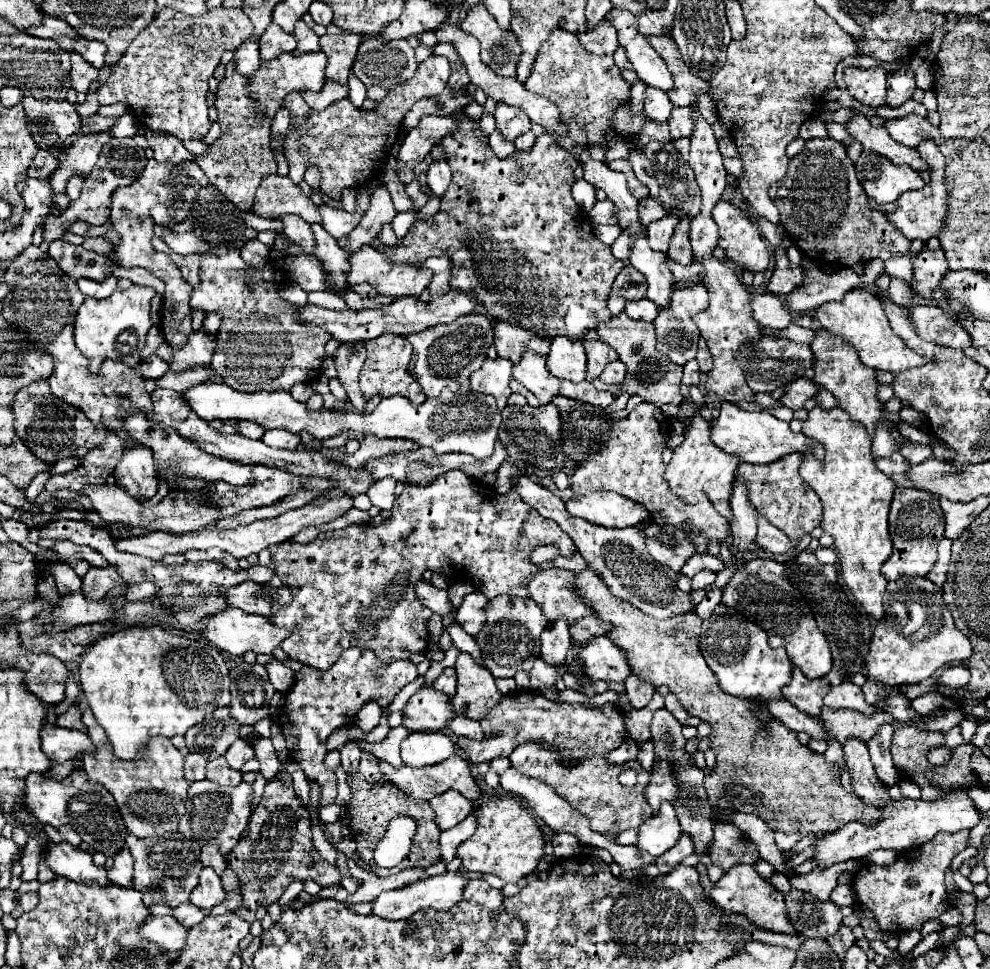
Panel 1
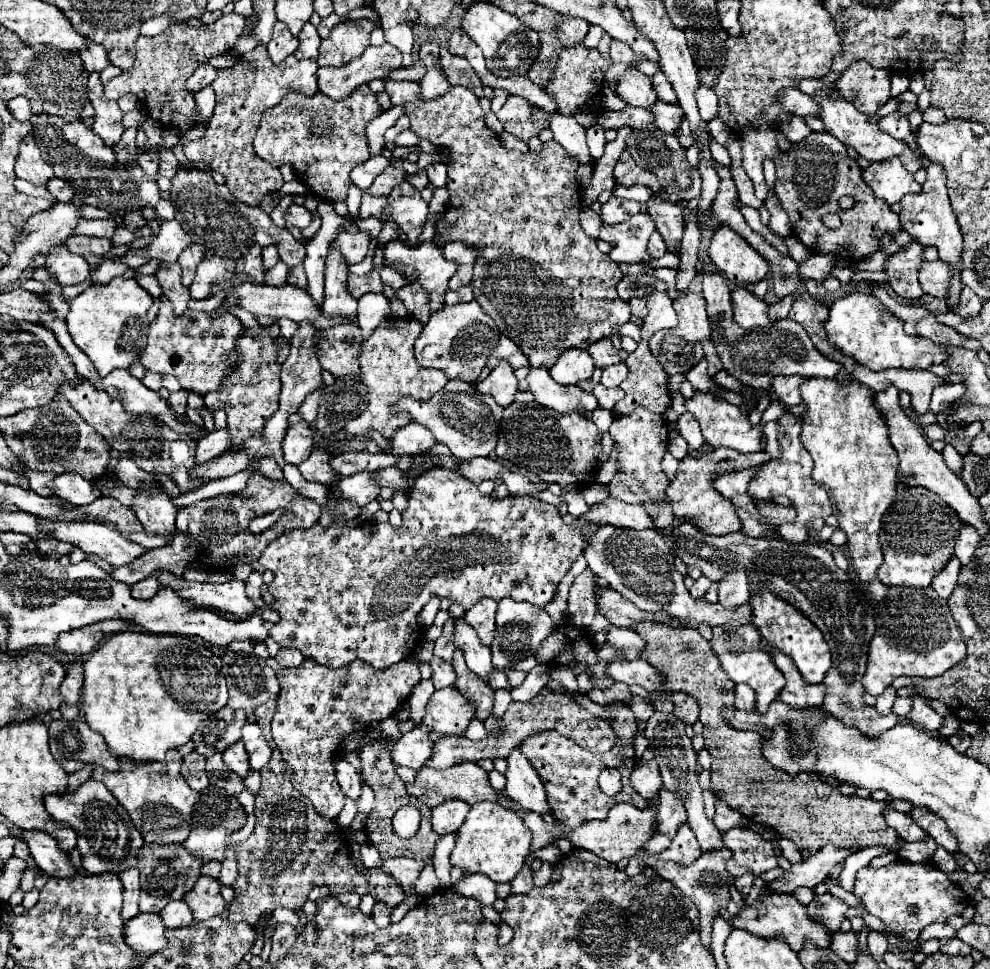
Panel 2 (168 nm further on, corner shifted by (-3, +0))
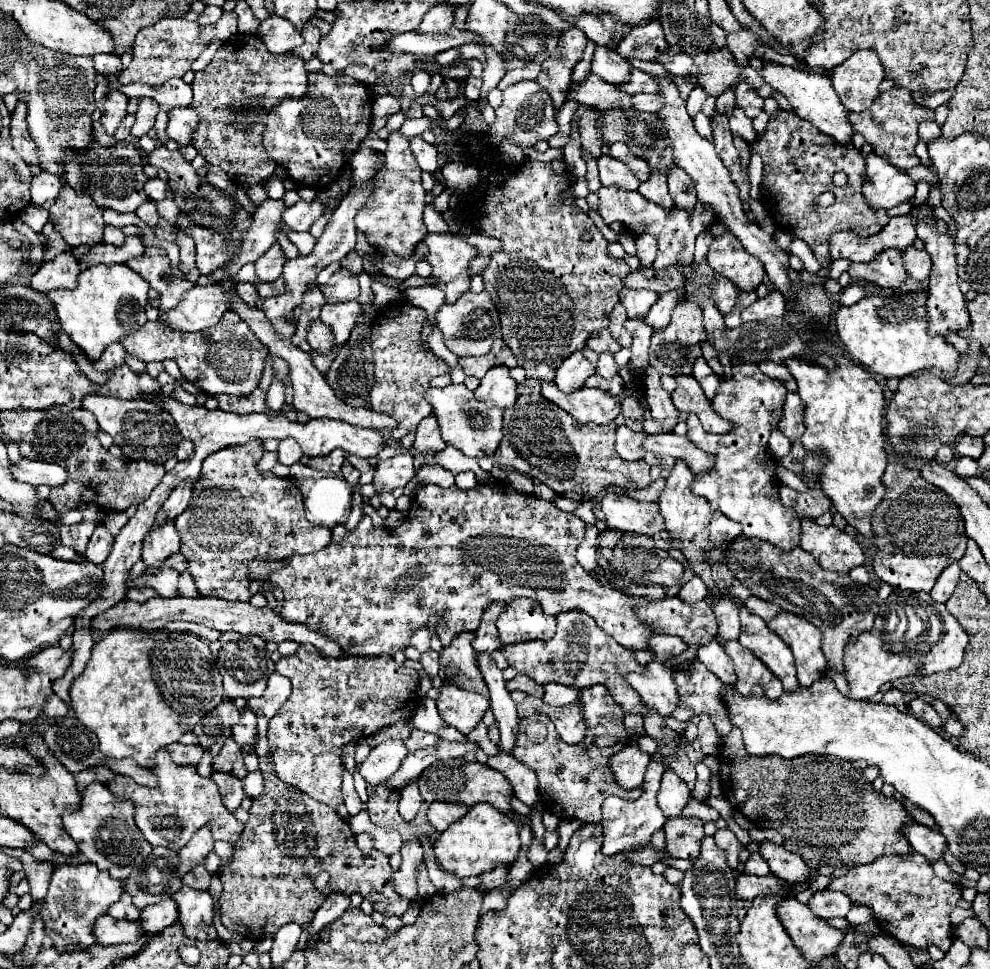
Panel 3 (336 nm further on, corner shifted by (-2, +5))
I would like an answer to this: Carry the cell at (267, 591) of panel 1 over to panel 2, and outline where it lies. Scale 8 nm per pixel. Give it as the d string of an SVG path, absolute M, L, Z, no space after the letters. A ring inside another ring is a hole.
M228 580L222 584L212 582L188 582L176 590L176 594L184 600L196 602L198 606L212 606L220 612L232 614L236 618L250 618L254 614L262 616L266 621L278 622L280 616L271 608L258 608L256 602L246 594L246 582L242 580Z

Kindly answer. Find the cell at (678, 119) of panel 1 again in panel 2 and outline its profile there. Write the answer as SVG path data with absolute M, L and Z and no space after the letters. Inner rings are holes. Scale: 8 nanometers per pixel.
M658 100L658 106L654 106L652 114L656 118L656 126L664 134L676 134L676 130L680 128L680 124L684 120L684 112L678 104L666 104L662 100Z

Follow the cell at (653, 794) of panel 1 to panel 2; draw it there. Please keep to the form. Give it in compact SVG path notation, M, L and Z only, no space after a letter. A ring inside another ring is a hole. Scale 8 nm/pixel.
M640 760L638 766L634 768L632 776L630 776L630 782L632 782L634 790L642 798L646 798L646 800L656 800L658 798L658 792L664 788L662 786L660 770L656 768L656 762L654 760L650 760L650 762Z

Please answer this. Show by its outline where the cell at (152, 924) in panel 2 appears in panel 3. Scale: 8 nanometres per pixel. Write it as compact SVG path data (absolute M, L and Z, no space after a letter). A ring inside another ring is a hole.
M109 915L97 917L97 921L95 921L91 931L95 935L95 943L101 945L101 947L137 941L137 937L145 935L139 921L135 921L135 923L131 923L131 921L117 921L117 919L109 917Z

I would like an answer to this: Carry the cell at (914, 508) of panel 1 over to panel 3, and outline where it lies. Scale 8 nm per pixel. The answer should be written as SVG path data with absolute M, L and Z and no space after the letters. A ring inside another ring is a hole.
M901 463L887 465L887 471L883 475L883 487L885 487L885 497L875 507L871 517L873 545L877 547L873 559L873 571L883 583L889 583L895 591L931 591L941 571L947 565L959 561L965 553L967 535L959 507L945 491L925 481L917 469L907 469Z

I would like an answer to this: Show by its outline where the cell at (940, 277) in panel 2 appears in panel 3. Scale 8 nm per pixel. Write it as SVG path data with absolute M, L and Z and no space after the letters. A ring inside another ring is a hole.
M913 245L907 247L903 251L903 265L905 265L907 273L917 281L925 281L929 277L931 261L929 261L929 253L925 253L925 249L915 249Z

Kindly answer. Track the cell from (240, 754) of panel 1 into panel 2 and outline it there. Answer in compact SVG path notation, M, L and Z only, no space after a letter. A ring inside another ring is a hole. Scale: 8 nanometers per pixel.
M236 742L234 746L230 746L228 750L224 750L224 762L226 766L240 774L242 778L248 774L250 766L248 766L248 754L246 754L246 748L244 748L244 742Z

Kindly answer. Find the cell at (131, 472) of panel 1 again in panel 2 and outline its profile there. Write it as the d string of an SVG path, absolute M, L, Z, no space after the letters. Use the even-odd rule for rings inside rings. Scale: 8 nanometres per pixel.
M154 480L150 486L140 484L132 500L132 510L136 512L138 520L146 526L148 534L168 536L174 532L178 508L174 506L172 498L162 490L160 482Z

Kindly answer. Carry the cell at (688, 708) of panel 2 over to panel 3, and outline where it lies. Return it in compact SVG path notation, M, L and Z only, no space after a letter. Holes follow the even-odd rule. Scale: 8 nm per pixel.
M693 659L685 669L677 669L673 681L681 697L677 713L673 713L675 719L689 721L693 715L705 713L723 737L729 735L732 724L725 717L725 705L721 705L721 691L725 685L707 671L699 659Z

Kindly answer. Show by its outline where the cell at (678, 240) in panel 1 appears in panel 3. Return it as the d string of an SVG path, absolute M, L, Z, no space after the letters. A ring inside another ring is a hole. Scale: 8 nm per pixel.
M651 169L651 175L647 181L643 181L637 189L647 201L653 201L657 205L661 205L663 209L673 209L673 199L667 191L667 175L661 173L661 171L655 171Z

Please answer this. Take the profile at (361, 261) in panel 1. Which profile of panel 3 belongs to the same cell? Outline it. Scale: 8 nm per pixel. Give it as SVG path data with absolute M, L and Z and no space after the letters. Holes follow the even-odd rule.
M429 233L423 241L429 247L425 261L433 265L431 275L439 279L439 287L445 291L447 303L457 301L461 293L469 291L469 263L477 257L477 247L453 233Z

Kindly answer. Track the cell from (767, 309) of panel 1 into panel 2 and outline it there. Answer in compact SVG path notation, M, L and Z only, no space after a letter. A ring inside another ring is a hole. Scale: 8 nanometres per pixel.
M736 288L732 292L732 304L734 304L734 320L742 328L766 328L774 322L768 316L768 304L760 298L756 298L746 288Z

